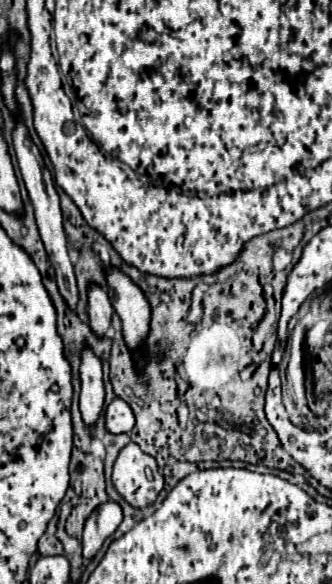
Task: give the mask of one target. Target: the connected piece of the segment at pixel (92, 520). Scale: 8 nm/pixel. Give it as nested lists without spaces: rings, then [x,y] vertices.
[[[108,500],[92,510],[92,514],[86,518],[84,534],[82,534],[82,546],[84,546],[84,558],[94,558],[94,554],[100,550],[104,540],[112,536],[112,532],[122,522],[122,508]]]

